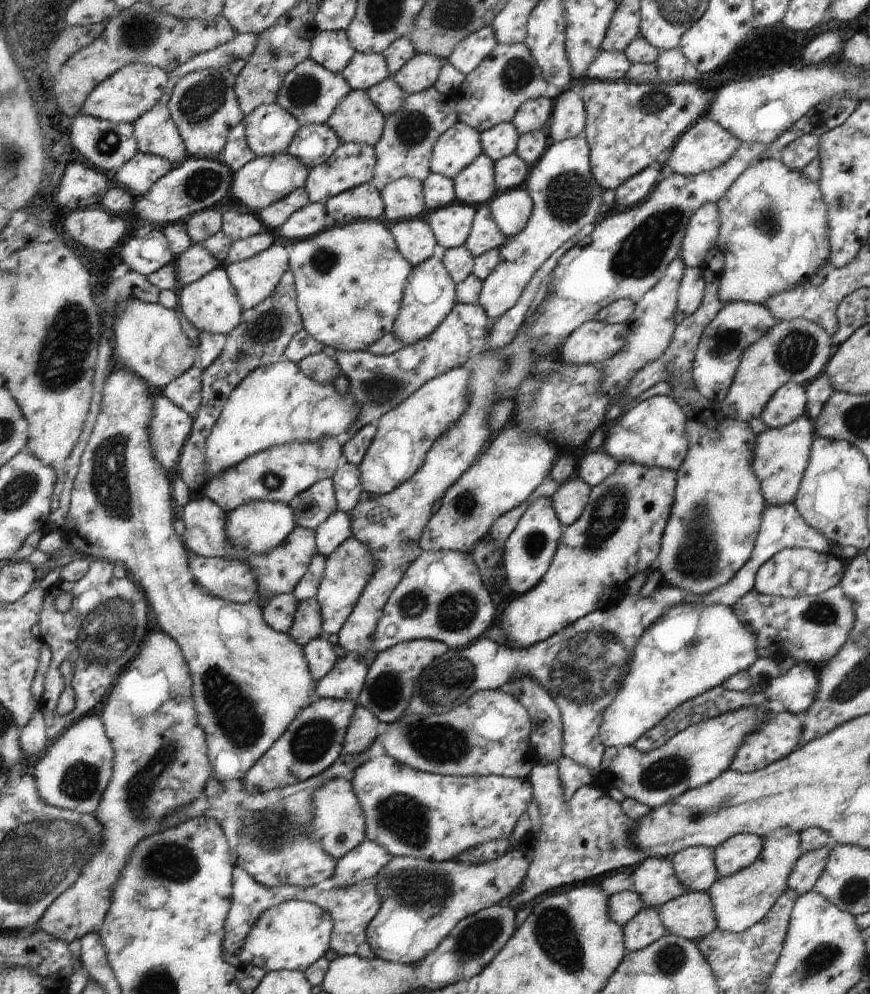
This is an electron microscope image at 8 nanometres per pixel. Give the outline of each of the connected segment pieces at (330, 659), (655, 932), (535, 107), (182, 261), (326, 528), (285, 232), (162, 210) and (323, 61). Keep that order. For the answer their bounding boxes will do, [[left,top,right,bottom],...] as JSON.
[[303,636,338,682],[623,908,667,951],[511,96,554,134],[174,244,219,285],[315,511,351,557],[278,203,326,240],[134,156,232,228],[310,31,357,73]]

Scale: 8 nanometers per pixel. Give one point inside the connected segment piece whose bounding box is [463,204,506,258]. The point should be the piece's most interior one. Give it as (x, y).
(484, 236)

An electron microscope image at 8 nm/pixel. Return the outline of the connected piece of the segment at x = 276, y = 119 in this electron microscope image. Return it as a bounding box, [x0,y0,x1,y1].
[243,103,301,157]

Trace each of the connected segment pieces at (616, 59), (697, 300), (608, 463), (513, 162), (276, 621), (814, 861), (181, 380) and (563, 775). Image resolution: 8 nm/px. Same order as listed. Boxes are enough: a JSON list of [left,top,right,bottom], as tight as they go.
[[587,51,631,81],[677,267,705,317],[576,450,619,488],[494,153,530,191],[262,593,298,633],[787,841,835,896],[162,365,201,417],[556,755,598,802]]

